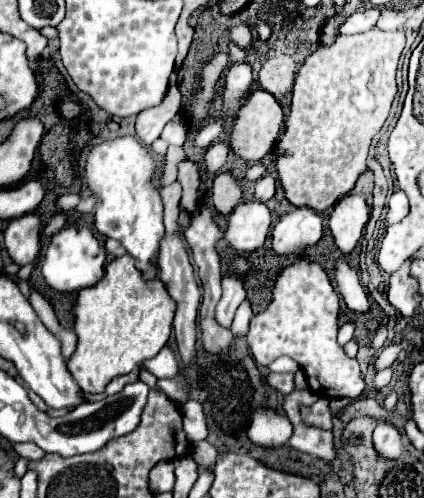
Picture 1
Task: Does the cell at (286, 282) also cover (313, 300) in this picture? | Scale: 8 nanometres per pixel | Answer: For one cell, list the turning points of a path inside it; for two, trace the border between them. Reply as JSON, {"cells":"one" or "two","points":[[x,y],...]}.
{"cells":"one","points":[[299,290]]}

